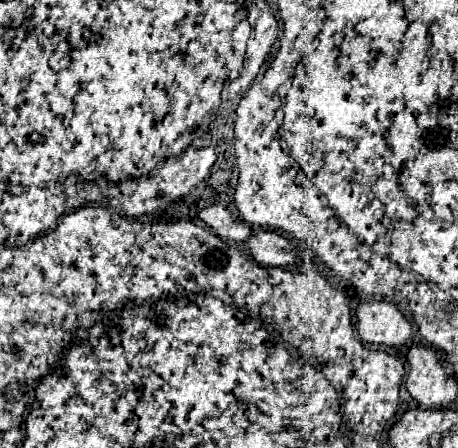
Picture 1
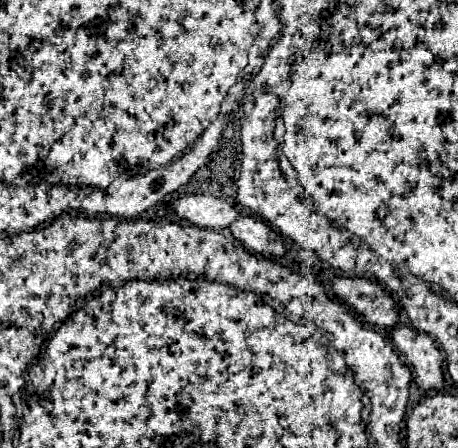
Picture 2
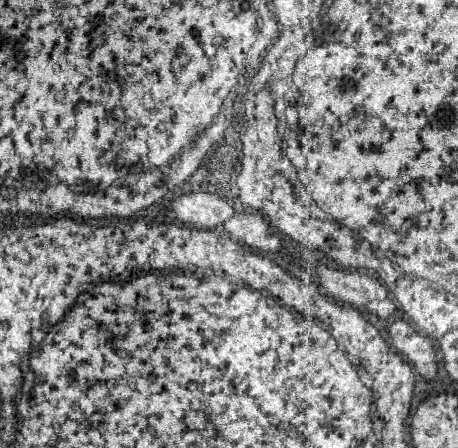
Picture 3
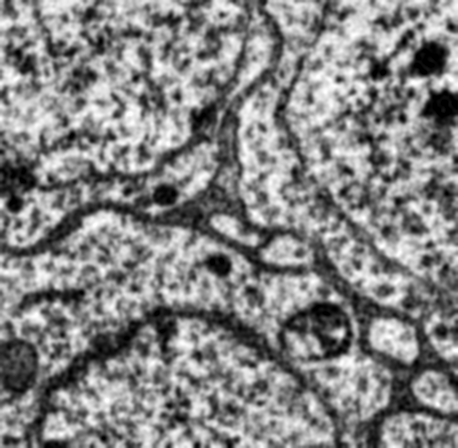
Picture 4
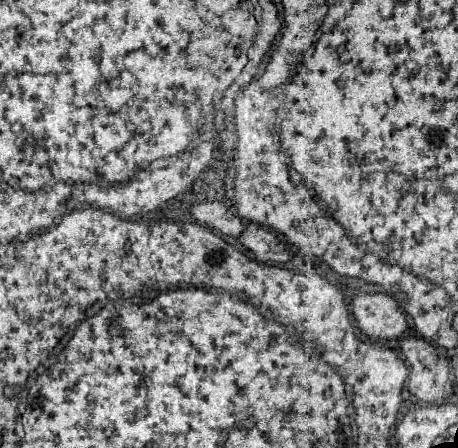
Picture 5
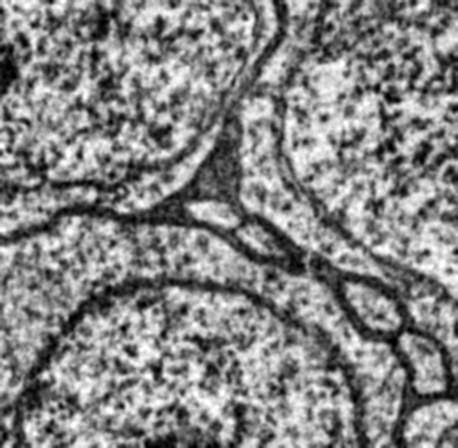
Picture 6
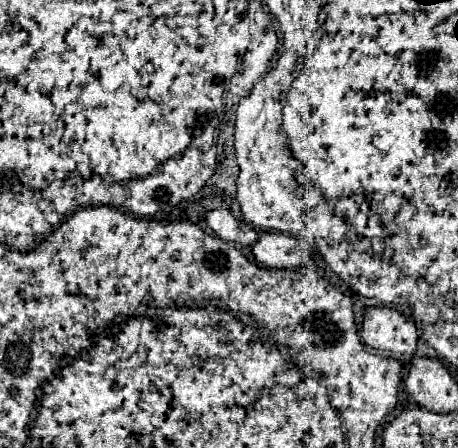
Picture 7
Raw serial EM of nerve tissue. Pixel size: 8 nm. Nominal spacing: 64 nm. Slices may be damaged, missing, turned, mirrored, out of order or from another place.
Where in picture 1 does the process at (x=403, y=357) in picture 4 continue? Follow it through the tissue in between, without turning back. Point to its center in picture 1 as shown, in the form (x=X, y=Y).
(x=380, y=323)

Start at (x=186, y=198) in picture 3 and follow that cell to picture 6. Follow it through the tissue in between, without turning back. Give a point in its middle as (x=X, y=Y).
(x=212, y=213)

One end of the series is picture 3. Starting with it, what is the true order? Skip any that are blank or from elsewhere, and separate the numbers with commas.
3, 2, 6, 5, 1, 7, 4

